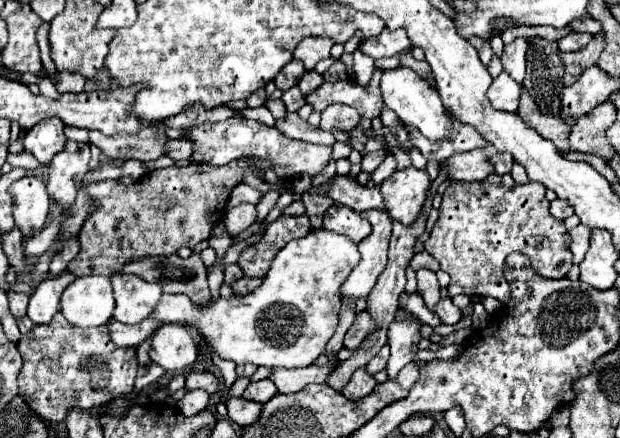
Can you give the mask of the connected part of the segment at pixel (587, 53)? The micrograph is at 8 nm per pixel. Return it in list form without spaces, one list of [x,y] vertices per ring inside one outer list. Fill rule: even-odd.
[[[596,33],[596,37],[602,37],[602,39],[600,41],[590,41],[588,47],[584,47],[580,51],[570,51],[570,53],[560,55],[564,59],[564,67],[566,67],[564,85],[572,85],[586,67],[590,67],[598,61],[600,51],[604,49],[604,35]],[[596,43],[602,43],[602,45],[596,45]]]

